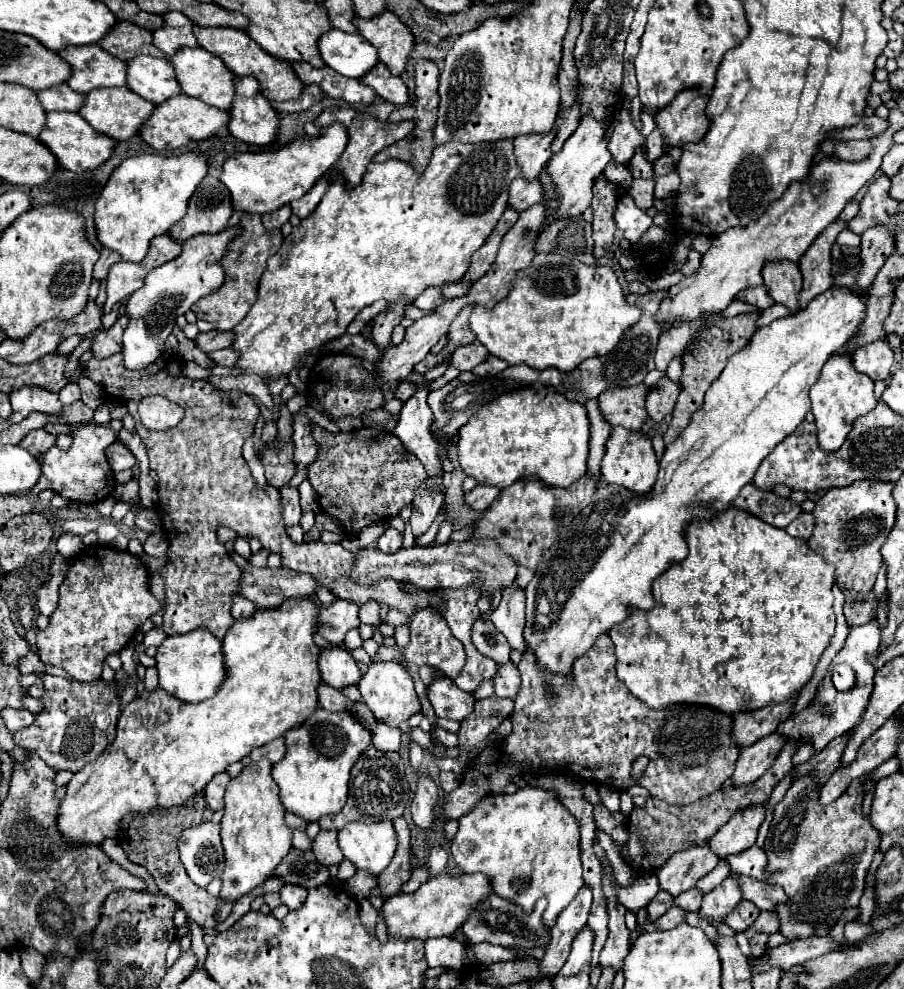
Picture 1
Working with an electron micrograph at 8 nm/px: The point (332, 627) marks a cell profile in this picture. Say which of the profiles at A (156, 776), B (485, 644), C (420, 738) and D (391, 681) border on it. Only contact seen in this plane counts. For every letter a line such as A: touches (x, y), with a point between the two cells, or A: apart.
A: touches (315, 618)
B: apart
C: apart
D: apart

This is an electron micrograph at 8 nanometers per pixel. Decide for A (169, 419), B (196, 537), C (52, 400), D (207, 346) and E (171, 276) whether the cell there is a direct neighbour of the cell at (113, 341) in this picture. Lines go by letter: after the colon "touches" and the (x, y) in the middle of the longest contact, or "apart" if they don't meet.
A: apart
B: touches (105, 358)
C: apart
D: apart
E: touches (123, 332)

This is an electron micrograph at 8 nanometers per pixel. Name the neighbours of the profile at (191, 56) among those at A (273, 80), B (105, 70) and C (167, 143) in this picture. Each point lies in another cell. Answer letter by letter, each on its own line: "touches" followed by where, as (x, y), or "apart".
A: touches (220, 60)
B: apart
C: touches (205, 102)

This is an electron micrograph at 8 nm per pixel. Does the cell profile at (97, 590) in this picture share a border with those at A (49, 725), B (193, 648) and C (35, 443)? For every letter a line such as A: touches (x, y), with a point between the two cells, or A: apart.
A: touches (86, 681)
B: apart
C: apart

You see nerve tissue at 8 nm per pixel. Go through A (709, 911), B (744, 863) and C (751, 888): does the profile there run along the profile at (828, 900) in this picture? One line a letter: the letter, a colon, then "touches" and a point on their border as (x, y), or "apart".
A: apart
B: touches (766, 862)
C: touches (782, 888)

